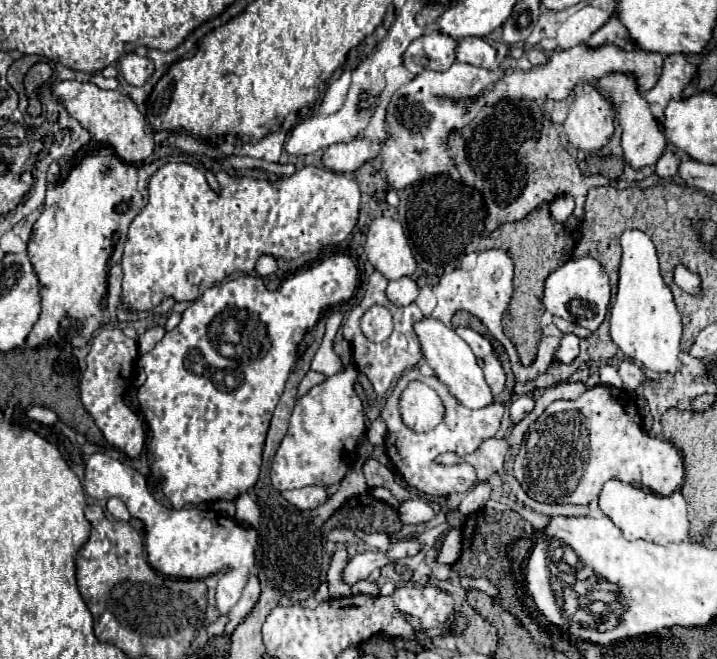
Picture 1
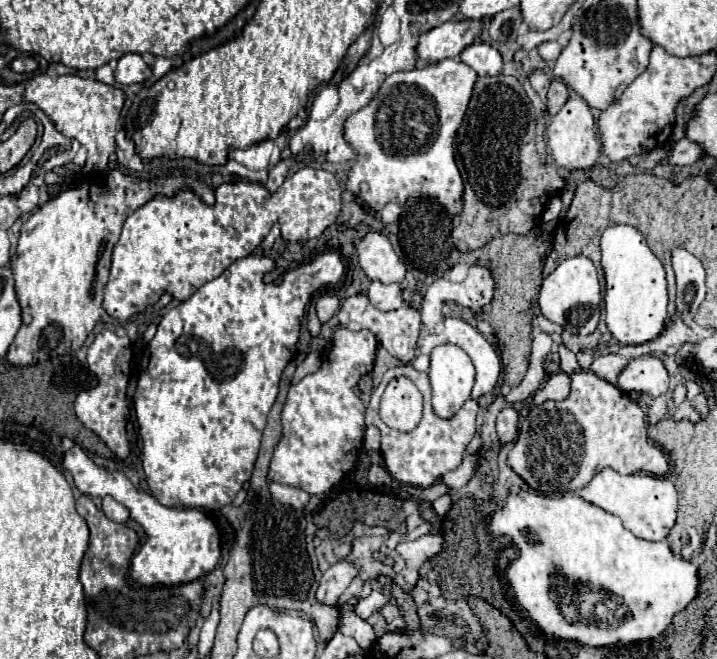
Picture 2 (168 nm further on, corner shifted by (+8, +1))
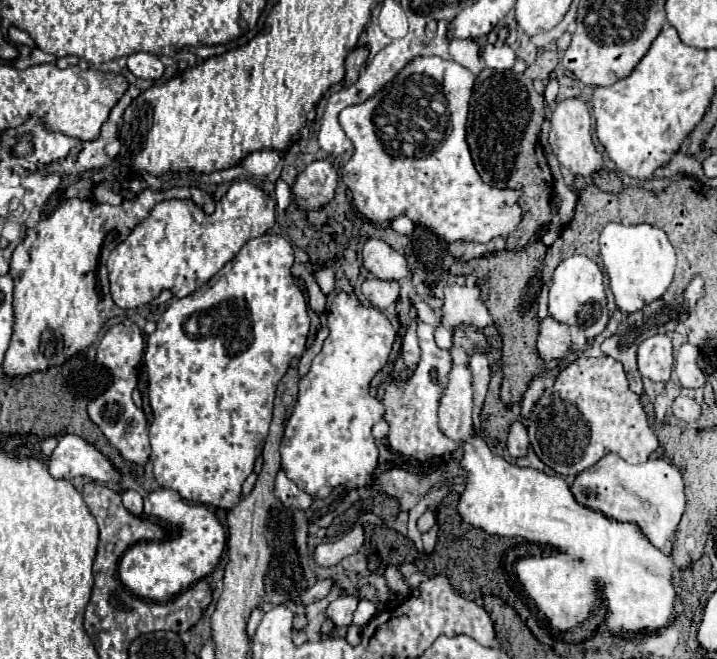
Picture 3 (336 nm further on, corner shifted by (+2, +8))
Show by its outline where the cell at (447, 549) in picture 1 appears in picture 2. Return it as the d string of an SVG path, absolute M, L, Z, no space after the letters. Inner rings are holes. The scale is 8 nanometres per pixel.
M424 534L412 542L402 542L398 544L398 554L402 554L406 558L406 568L400 572L404 576L404 580L408 582L408 586L416 586L416 578L418 578L418 568L422 566L422 562L430 560L432 556L436 556L442 550L442 536L440 534Z

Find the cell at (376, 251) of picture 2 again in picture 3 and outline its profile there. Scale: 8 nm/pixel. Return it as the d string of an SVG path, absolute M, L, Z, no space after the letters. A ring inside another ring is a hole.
M376 237L366 241L366 245L362 249L362 259L364 259L362 265L378 279L400 281L410 273L404 255L400 255L386 241L376 239Z

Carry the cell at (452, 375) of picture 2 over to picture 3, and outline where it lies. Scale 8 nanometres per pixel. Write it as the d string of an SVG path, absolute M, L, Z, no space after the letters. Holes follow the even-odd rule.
M452 363L450 383L440 399L440 429L446 437L460 441L464 449L462 467L468 473L466 491L460 497L458 511L464 521L470 525L484 529L490 535L520 535L526 541L538 543L540 547L552 551L547 556L522 558L516 563L516 575L524 585L526 593L532 597L536 607L548 617L550 625L560 631L570 631L582 625L592 617L592 611L602 601L608 607L606 627L612 635L634 635L640 631L660 631L664 629L674 611L676 587L674 573L678 571L672 563L670 555L664 555L656 549L646 535L642 535L636 523L618 523L618 519L610 519L592 507L582 507L574 495L570 495L570 485L560 477L544 475L536 469L522 469L512 463L506 463L502 457L496 457L484 439L474 435L472 427L472 371L468 363Z

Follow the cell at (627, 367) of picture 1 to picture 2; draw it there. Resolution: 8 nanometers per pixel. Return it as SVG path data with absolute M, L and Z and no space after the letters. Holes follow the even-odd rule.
M642 356L628 362L618 378L618 388L624 392L644 392L648 396L660 396L668 392L668 372L660 358Z

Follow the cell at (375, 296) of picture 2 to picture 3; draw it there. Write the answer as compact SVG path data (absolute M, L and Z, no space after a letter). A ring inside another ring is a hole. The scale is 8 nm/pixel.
M368 279L362 283L364 297L378 309L388 309L398 301L400 283L398 281L382 281L382 279Z

